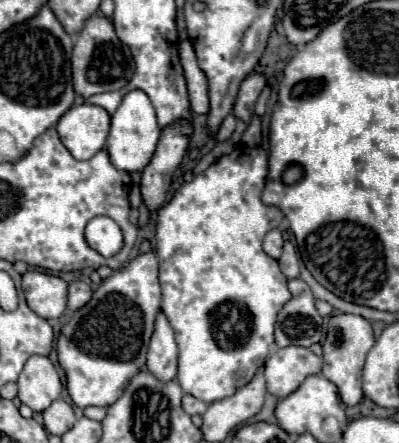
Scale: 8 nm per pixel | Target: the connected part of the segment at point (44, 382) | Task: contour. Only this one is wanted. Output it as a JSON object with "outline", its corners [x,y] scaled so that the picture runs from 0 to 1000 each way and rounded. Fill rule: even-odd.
{"outline":[[[75,804],[40,867],[45,903],[85,930],[110,930],[155,885],[145,840],[115,804]]]}

